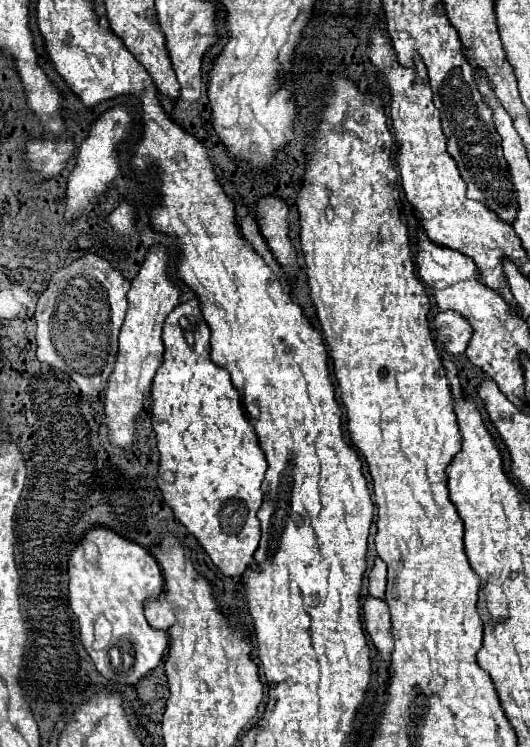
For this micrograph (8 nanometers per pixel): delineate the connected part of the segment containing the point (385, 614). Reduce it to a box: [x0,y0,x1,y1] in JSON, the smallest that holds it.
[364,594,392,662]

